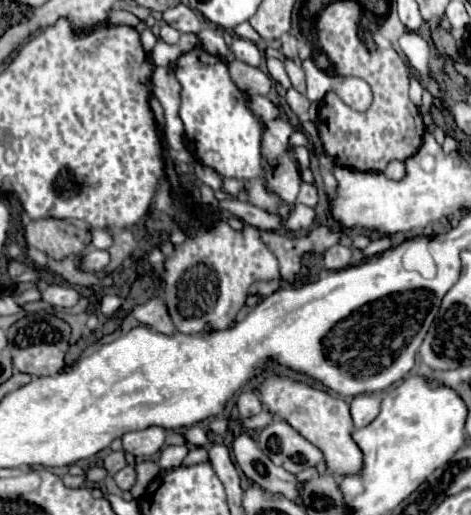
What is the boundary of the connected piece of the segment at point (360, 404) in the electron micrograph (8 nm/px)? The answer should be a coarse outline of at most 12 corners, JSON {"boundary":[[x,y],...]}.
{"boundary":[[355,396],[351,416],[355,428],[371,424],[379,414],[381,396]]}

